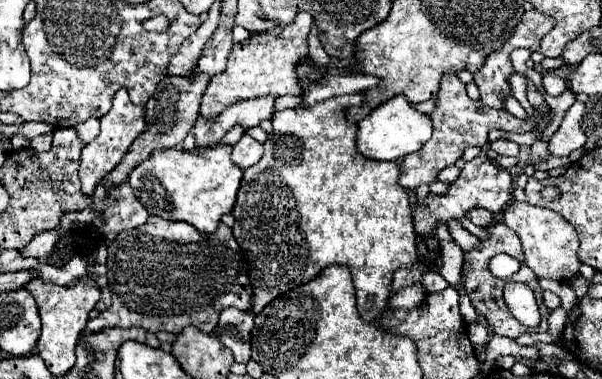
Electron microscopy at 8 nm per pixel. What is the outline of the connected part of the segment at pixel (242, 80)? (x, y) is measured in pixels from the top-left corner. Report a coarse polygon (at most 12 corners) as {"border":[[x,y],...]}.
{"border":[[310,19],[252,35],[210,79],[200,115],[300,95]]}

